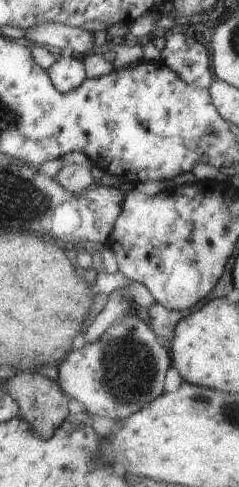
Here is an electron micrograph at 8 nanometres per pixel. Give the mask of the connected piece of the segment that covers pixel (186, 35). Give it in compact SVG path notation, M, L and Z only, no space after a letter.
M175 30L165 38L162 63L172 68L187 84L208 90L214 80L211 55L204 45L194 40L189 30Z

